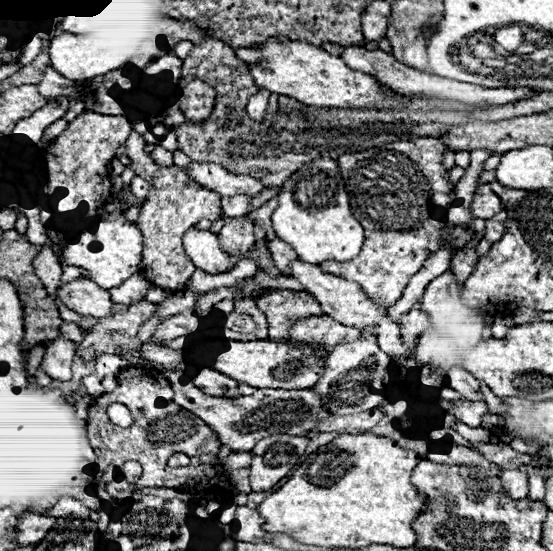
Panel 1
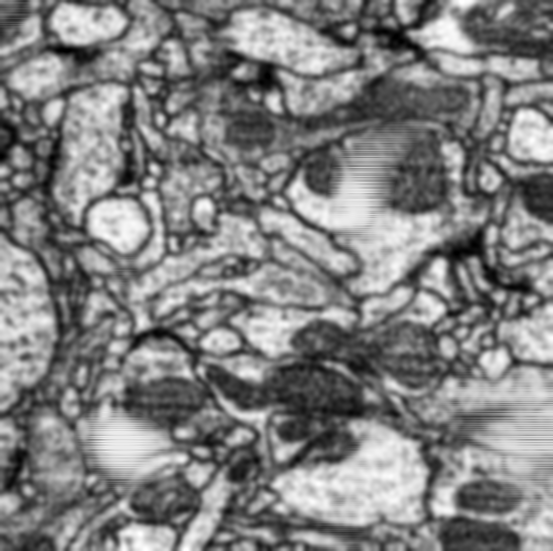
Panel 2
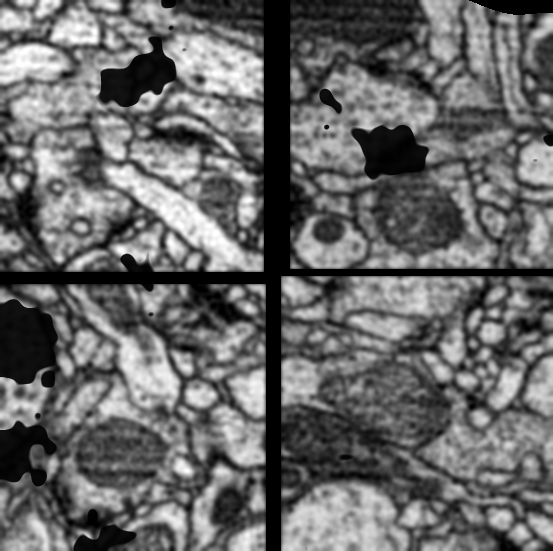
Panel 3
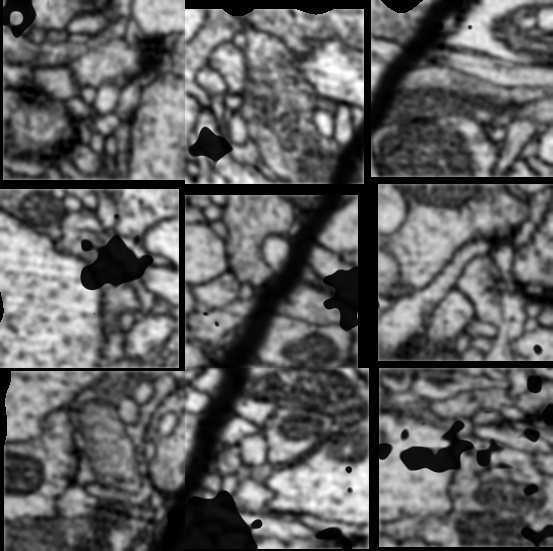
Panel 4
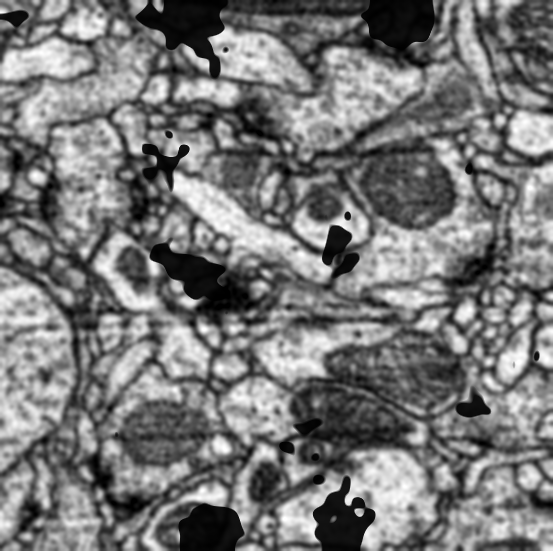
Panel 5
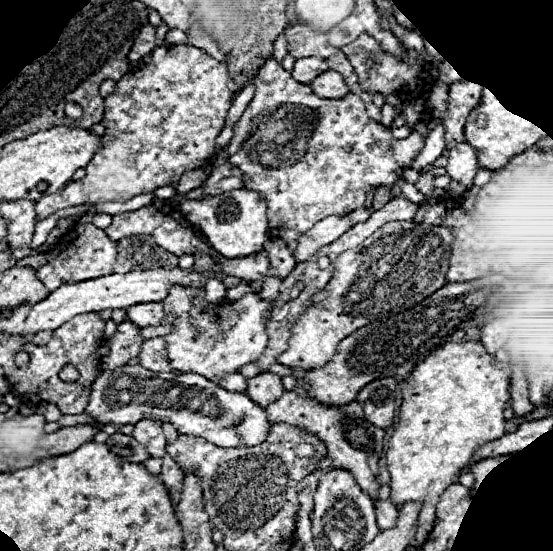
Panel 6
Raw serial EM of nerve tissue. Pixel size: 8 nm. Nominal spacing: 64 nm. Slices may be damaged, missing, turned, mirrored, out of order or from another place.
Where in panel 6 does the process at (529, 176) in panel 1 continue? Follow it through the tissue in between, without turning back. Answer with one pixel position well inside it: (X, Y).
(324, 0)

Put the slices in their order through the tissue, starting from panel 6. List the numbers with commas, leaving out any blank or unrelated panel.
6, 3, 5, 2, 4, 1

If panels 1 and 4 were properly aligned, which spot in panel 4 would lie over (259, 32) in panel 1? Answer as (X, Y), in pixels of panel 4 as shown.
(325, 39)

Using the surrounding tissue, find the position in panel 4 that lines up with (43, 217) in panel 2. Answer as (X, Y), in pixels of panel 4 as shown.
(97, 229)

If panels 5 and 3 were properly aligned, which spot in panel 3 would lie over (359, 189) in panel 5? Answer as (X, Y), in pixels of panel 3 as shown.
(364, 211)

